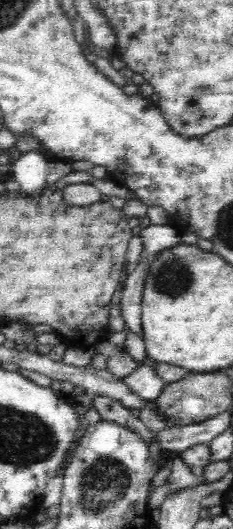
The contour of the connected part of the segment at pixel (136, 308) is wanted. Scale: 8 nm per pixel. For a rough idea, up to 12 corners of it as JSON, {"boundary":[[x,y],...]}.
{"boundary":[[151,258],[123,280],[119,311],[125,330],[142,333],[142,289]]}

